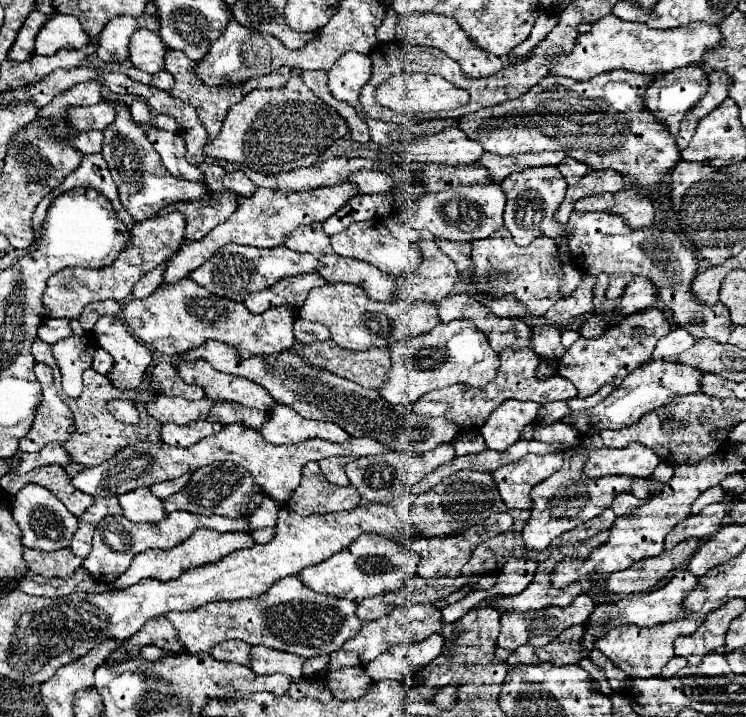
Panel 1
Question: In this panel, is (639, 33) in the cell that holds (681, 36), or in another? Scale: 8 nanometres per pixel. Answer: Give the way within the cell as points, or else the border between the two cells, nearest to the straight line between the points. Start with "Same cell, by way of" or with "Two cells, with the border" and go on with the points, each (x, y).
Same cell, by way of (660, 36)

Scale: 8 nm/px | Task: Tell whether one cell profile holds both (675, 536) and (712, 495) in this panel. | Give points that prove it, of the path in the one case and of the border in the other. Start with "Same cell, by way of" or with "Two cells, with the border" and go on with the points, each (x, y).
Two cells, with the border (690, 514), (700, 513), (701, 511), (703, 511), (705, 507), (707, 507), (707, 505), (712, 505), (713, 503), (727, 502)

